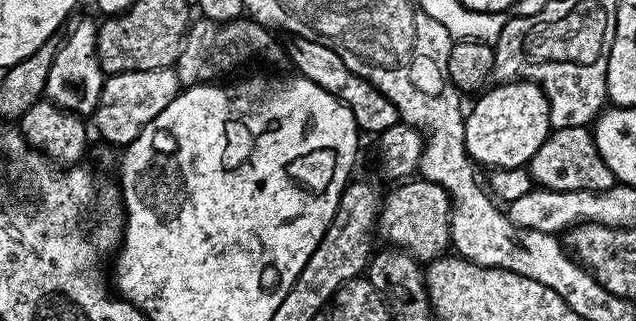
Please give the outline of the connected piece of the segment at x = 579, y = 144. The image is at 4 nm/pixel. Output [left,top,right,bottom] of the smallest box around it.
[529,127,615,191]

